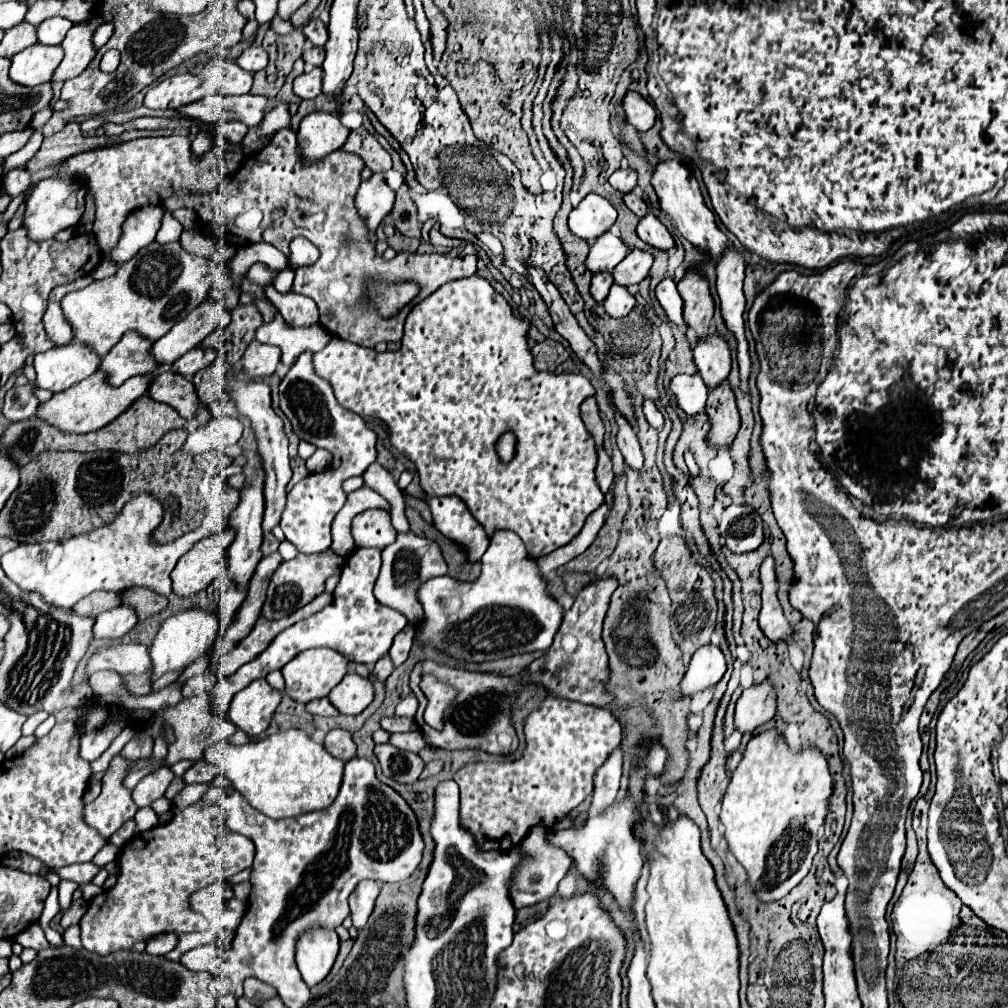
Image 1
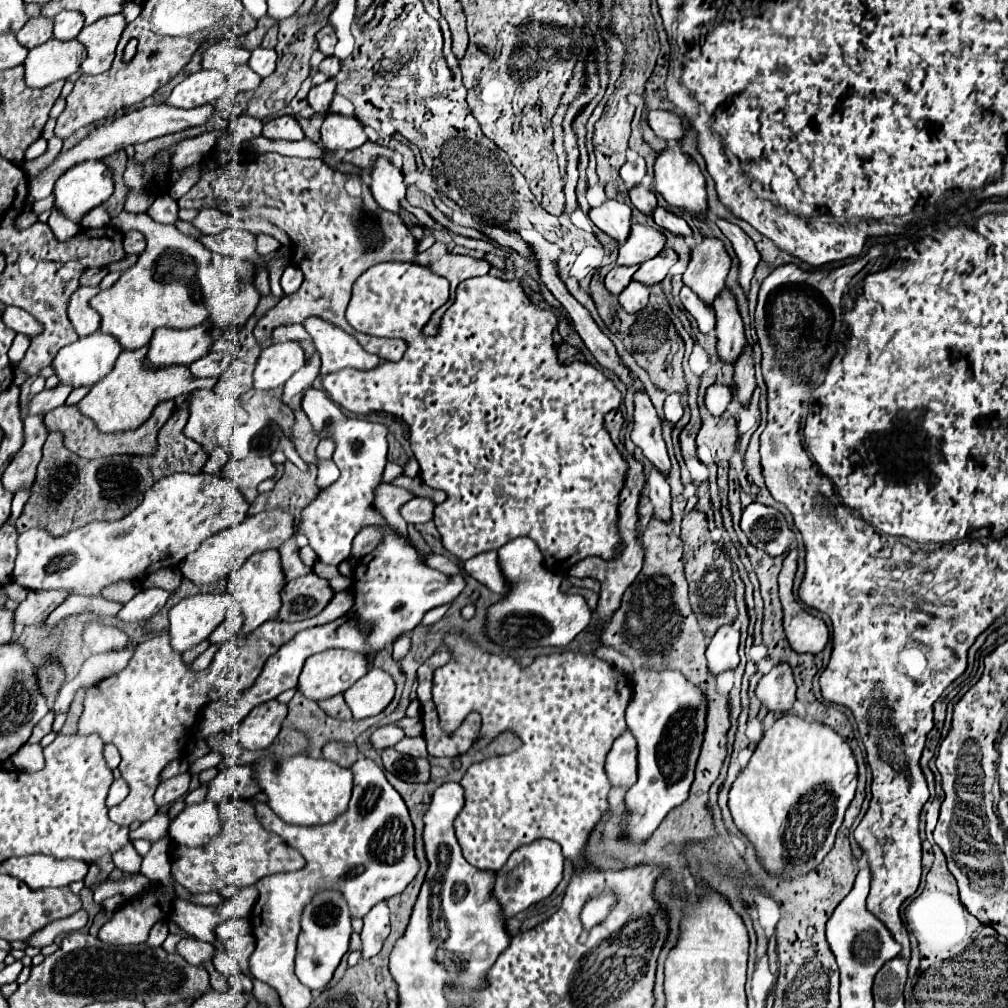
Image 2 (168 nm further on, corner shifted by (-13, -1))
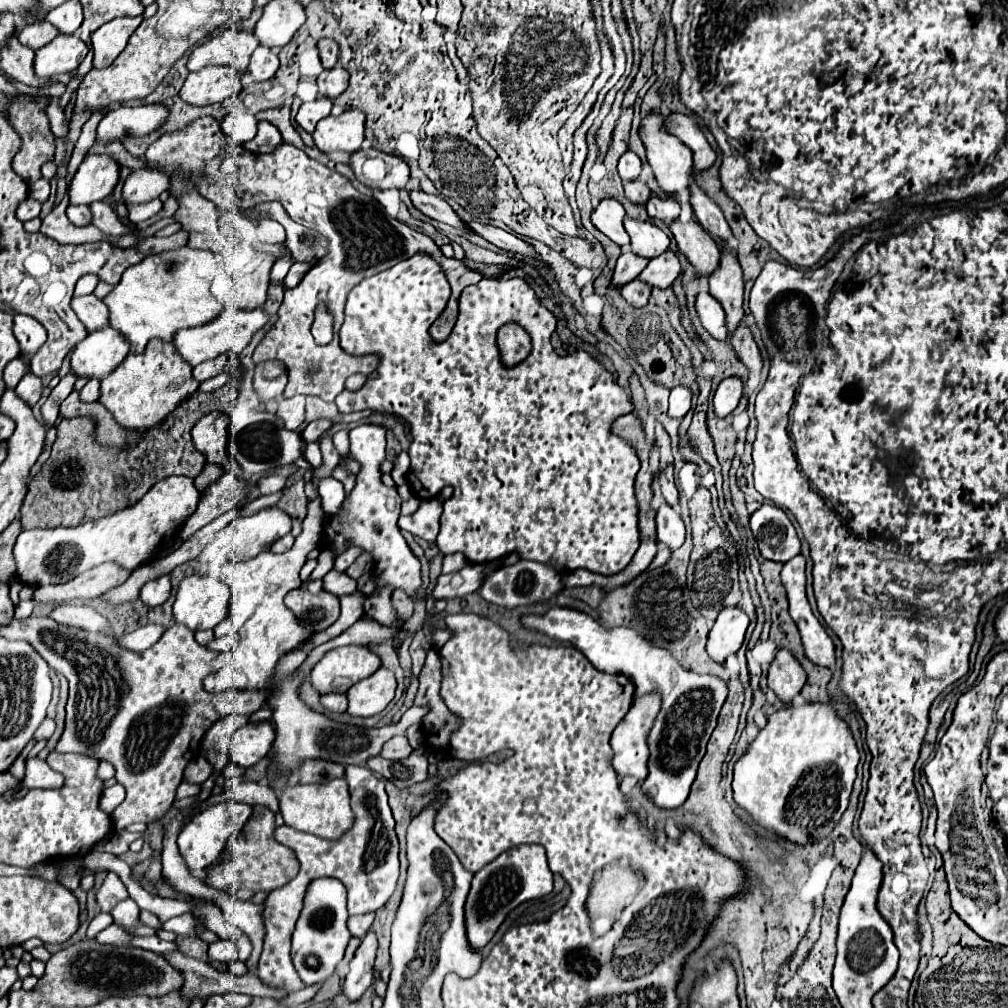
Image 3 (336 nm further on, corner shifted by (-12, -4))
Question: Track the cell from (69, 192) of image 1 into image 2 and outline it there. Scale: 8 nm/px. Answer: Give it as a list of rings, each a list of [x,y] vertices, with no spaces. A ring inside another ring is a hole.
[[[84,161],[74,165],[72,169],[68,169],[54,187],[54,195],[56,195],[56,207],[74,223],[80,223],[80,219],[84,217],[84,213],[88,213],[90,209],[102,205],[114,191],[114,183],[112,183],[112,171],[106,163],[102,161]]]

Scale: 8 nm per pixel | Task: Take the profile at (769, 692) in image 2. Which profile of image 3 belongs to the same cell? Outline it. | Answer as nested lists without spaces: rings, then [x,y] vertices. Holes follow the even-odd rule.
[[[779,650],[769,666],[767,686],[775,692],[775,696],[783,704],[791,704],[791,700],[801,692],[803,684],[805,684],[805,672],[801,664],[793,658],[789,650]]]

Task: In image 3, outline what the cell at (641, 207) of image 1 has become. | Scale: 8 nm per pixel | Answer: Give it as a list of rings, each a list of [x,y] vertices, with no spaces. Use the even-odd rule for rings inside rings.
[[[633,180],[633,182],[627,182],[627,186],[625,186],[625,196],[627,196],[631,202],[635,202],[635,204],[645,206],[647,200],[651,198],[651,190],[649,190],[645,184],[641,184],[639,180]]]

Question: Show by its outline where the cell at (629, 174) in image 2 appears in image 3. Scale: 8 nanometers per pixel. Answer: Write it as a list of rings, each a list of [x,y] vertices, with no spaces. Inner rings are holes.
[[[625,152],[621,156],[621,160],[619,160],[619,176],[621,176],[623,184],[627,184],[631,180],[637,180],[639,172],[641,172],[641,160],[639,160],[639,156],[633,154],[633,152]]]

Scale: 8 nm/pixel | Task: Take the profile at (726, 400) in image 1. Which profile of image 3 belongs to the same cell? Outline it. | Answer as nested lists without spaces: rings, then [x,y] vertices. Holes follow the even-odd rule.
[[[741,324],[733,334],[731,334],[731,344],[735,348],[737,358],[749,368],[749,372],[759,374],[761,372],[761,354],[759,348],[745,324]]]

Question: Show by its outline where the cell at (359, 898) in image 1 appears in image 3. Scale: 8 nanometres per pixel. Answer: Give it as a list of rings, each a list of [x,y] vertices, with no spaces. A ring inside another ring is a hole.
[[[369,930],[361,938],[361,946],[357,948],[357,952],[351,960],[349,972],[347,972],[345,982],[343,982],[343,992],[349,996],[349,1000],[357,1000],[357,996],[361,996],[365,992],[365,988],[371,986],[377,946],[379,946],[377,934],[373,930]]]

